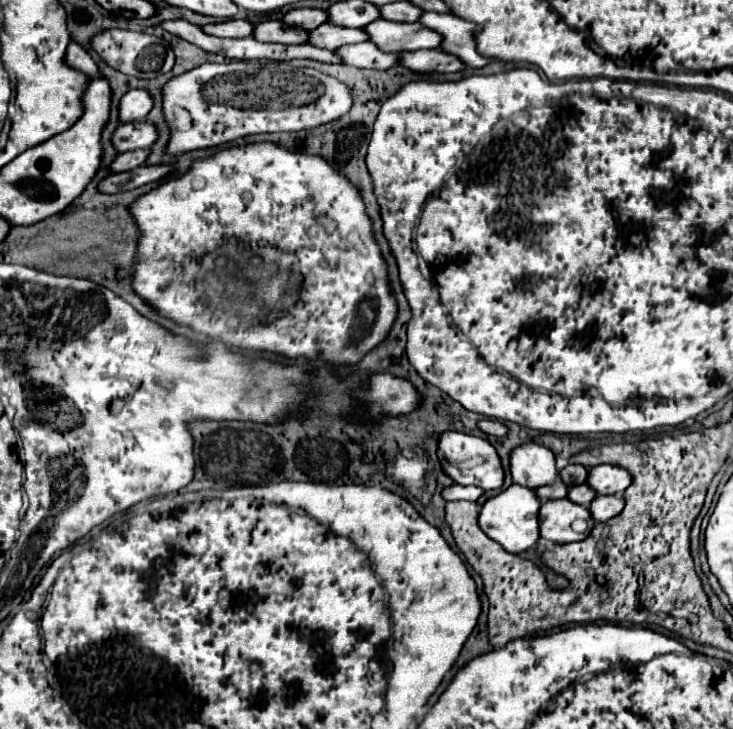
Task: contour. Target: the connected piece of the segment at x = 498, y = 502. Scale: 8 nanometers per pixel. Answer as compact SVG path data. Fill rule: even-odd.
M511 484L507 490L503 490L501 494L489 498L481 510L479 510L479 528L495 542L499 542L507 552L519 554L525 552L529 548L535 546L537 538L539 538L539 498L533 494L533 490L525 488L525 486L517 486Z

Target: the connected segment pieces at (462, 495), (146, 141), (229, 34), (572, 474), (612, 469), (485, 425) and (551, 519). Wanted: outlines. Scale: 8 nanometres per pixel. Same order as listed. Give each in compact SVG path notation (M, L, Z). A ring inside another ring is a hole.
M451 484L447 488L443 488L441 496L449 502L449 500L477 500L483 494L481 488L477 486L459 486L459 484Z
M147 122L119 124L111 136L111 144L119 152L149 148L155 140L157 140L157 130L153 124L147 124Z
M225 20L217 24L205 24L201 26L207 34L219 36L219 38L245 38L251 36L253 24L247 20Z
M569 464L563 470L559 470L559 478L571 486L571 484L583 484L587 480L587 468L579 466L579 464Z
M599 464L589 468L589 482L597 494L623 494L631 484L631 476L627 470L611 464Z
M479 420L479 422L477 422L477 428L483 430L485 434L499 436L499 438L507 434L507 428L505 428L501 422L497 422L497 420Z
M567 498L563 500L549 500L541 506L541 538L557 542L557 544L567 544L567 542L577 542L589 536L593 528L593 518L585 506L573 504ZM575 520L585 520L587 530L585 532L575 532L573 522Z

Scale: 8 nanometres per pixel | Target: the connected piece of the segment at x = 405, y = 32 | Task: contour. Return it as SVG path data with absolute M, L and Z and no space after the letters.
M377 18L369 26L363 26L369 34L369 42L373 42L379 50L399 54L403 50L421 50L421 48L403 48L403 46L441 46L441 36L419 22L401 24Z

